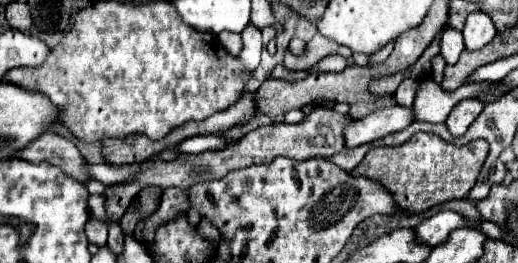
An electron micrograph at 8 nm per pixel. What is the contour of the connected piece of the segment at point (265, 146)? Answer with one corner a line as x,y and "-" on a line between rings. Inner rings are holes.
316,108
312,110
302,122
298,124
268,124
262,128
256,128
248,132
240,142
228,146
226,150
208,150
200,154
180,154
172,162
162,162
160,158
152,158
150,166
138,176
136,180
128,180
124,184
118,184
114,190
106,190
104,196
108,198
106,202
106,212
112,220
120,220
122,214
126,212
130,200
144,188
144,186
178,186
178,188
190,188
198,182
210,182
216,178
226,176
232,170
246,168
250,164
264,164
274,160
276,156
288,156
294,160
308,160
316,156
332,156
338,152
346,150
346,140
342,140
342,128
346,128
346,120
352,120
350,114
340,114
328,108

